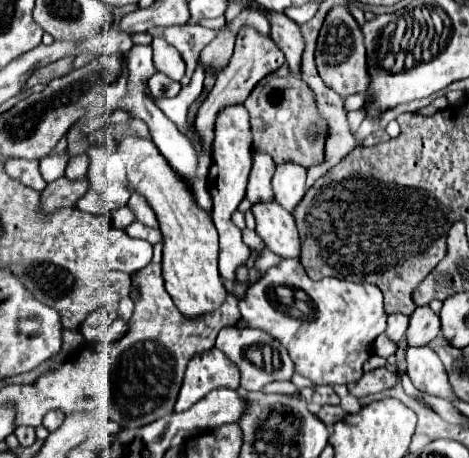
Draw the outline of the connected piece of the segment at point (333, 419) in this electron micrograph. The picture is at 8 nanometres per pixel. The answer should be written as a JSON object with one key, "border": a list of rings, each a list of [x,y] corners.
{"border":[[[323,405],[321,407],[321,411],[319,411],[319,419],[327,425],[327,427],[331,427],[331,425],[335,425],[339,419],[343,419],[345,417],[345,411],[341,409],[341,407],[333,407],[333,405]]]}

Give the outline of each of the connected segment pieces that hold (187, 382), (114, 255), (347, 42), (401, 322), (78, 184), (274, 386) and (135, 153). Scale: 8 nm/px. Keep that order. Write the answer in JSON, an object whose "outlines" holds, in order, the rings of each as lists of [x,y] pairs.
{"outlines":[[[[217,347],[207,349],[189,361],[179,397],[175,403],[175,411],[179,413],[189,409],[219,385],[239,387],[239,379],[241,379],[241,373],[237,365],[231,359],[227,359],[223,351],[219,351]]],[[[113,229],[109,233],[109,249],[107,249],[107,267],[113,271],[135,273],[147,267],[153,259],[153,245],[147,241],[131,239],[125,231]]],[[[343,7],[331,9],[331,13],[327,15],[327,19],[323,23],[323,29],[321,29],[319,41],[317,41],[317,69],[319,69],[319,75],[323,77],[325,85],[343,93],[343,97],[353,95],[353,93],[365,93],[369,89],[371,77],[367,71],[363,33],[361,33],[357,21],[351,17],[351,13]]],[[[389,315],[387,319],[387,337],[395,343],[399,343],[399,339],[405,335],[409,325],[409,317],[407,315]]],[[[61,177],[45,187],[41,193],[41,213],[51,213],[55,207],[73,207],[85,193],[89,191],[89,181],[79,179],[71,181],[67,177]]],[[[271,383],[271,385],[267,385],[265,387],[265,391],[267,393],[291,393],[291,395],[295,395],[295,393],[299,393],[299,389],[293,385],[293,383]]],[[[127,137],[119,143],[119,151],[127,159],[131,189],[147,197],[157,215],[163,233],[163,279],[167,293],[187,319],[213,313],[225,301],[227,289],[217,271],[219,241],[211,215],[203,213],[203,209],[195,209],[191,193],[183,189],[183,181],[175,181],[175,173],[171,173],[171,167],[167,167],[167,161],[163,161],[163,155],[155,149],[151,139]]]]}

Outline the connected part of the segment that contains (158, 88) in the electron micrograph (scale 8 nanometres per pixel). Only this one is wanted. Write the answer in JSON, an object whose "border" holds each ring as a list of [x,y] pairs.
{"border":[[[157,73],[155,77],[151,77],[149,81],[149,89],[153,99],[163,99],[163,97],[175,97],[181,91],[181,83],[169,79],[163,73]]]}

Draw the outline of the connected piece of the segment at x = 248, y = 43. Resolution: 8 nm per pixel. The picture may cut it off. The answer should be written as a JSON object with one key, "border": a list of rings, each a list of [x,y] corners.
{"border":[[[241,27],[239,35],[237,35],[237,43],[235,43],[235,53],[229,61],[229,65],[219,73],[217,83],[213,87],[213,91],[209,93],[209,97],[203,101],[197,119],[195,119],[195,131],[201,139],[203,145],[203,153],[211,155],[211,145],[213,145],[213,129],[215,129],[215,117],[219,115],[221,109],[229,107],[229,105],[239,105],[243,103],[251,89],[269,73],[273,73],[275,69],[279,69],[285,63],[283,51],[273,43],[273,39],[269,35],[261,35],[255,27]]]}

